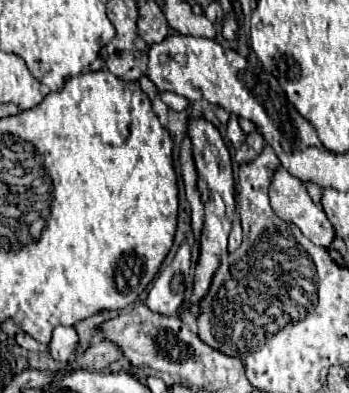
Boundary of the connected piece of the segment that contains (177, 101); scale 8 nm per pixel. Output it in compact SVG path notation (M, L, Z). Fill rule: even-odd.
M162 92L160 98L162 98L162 102L164 102L168 108L172 108L172 110L176 110L176 112L186 110L188 104L190 104L184 96L178 96L178 94L172 94L172 92Z

